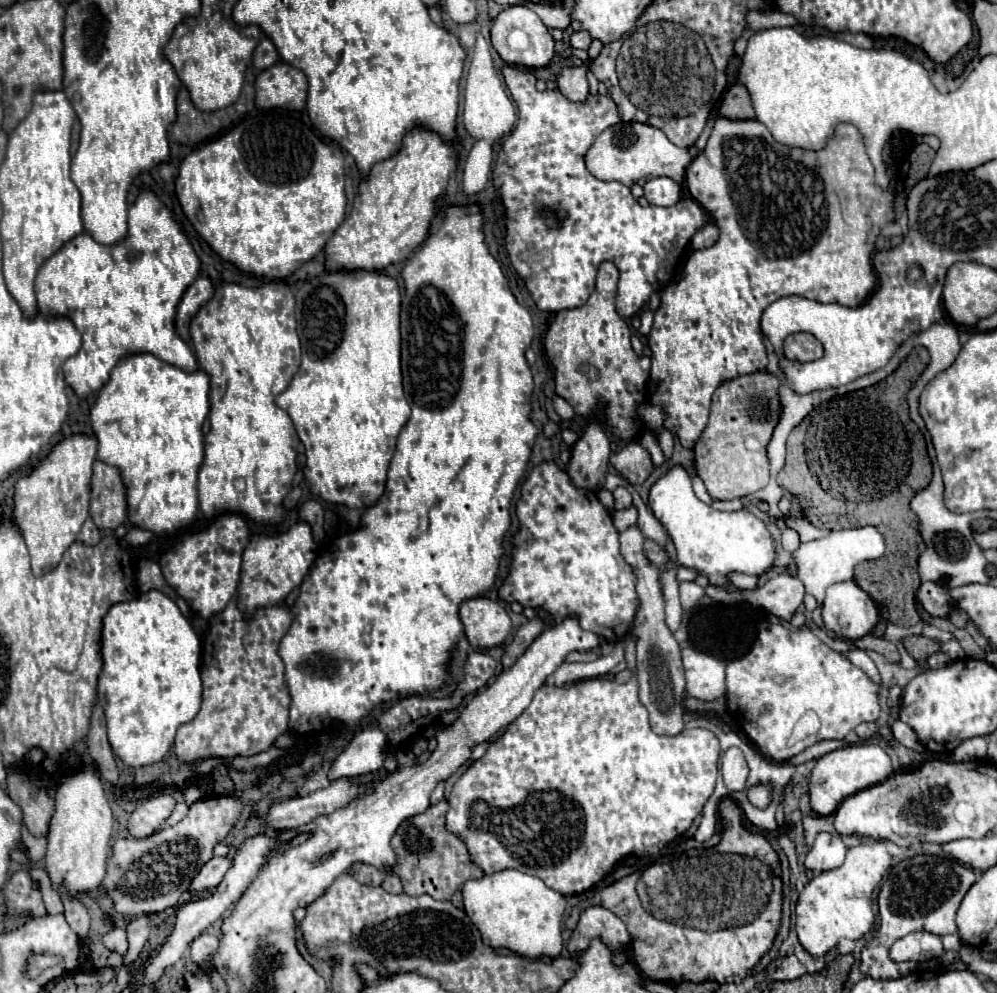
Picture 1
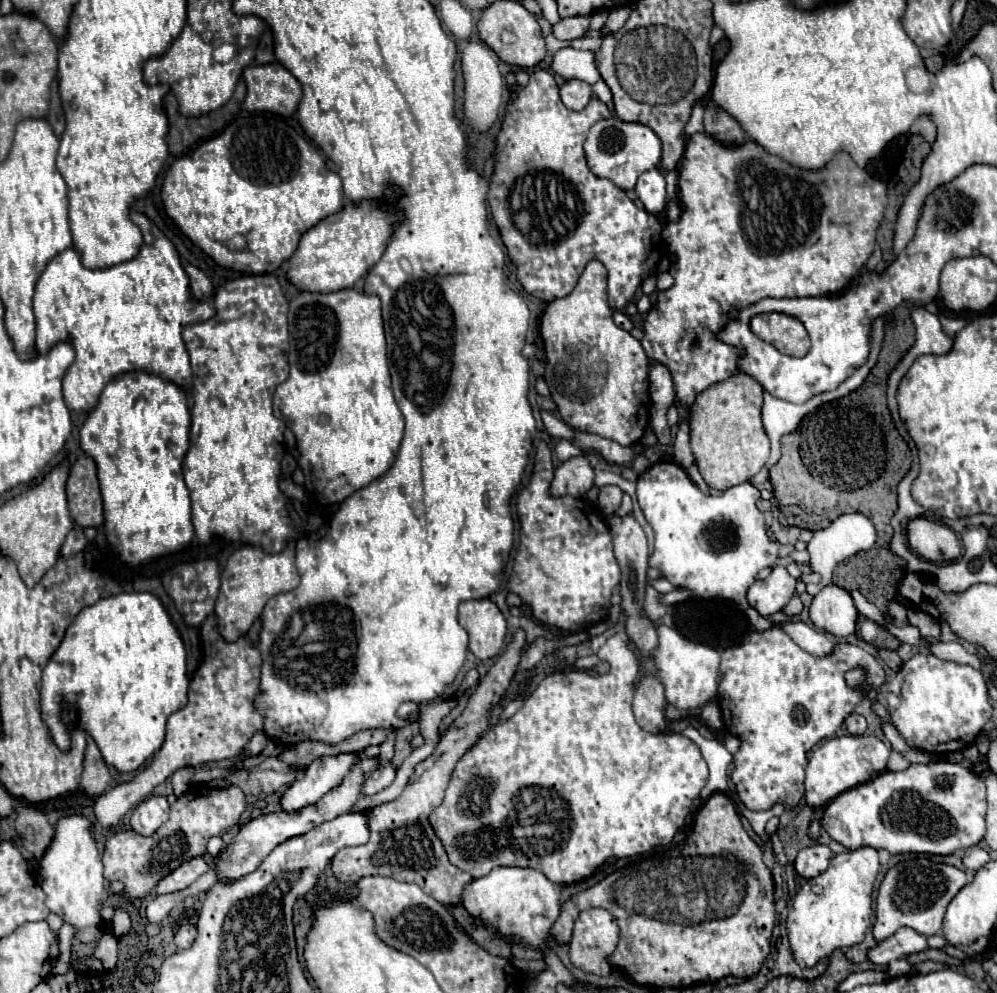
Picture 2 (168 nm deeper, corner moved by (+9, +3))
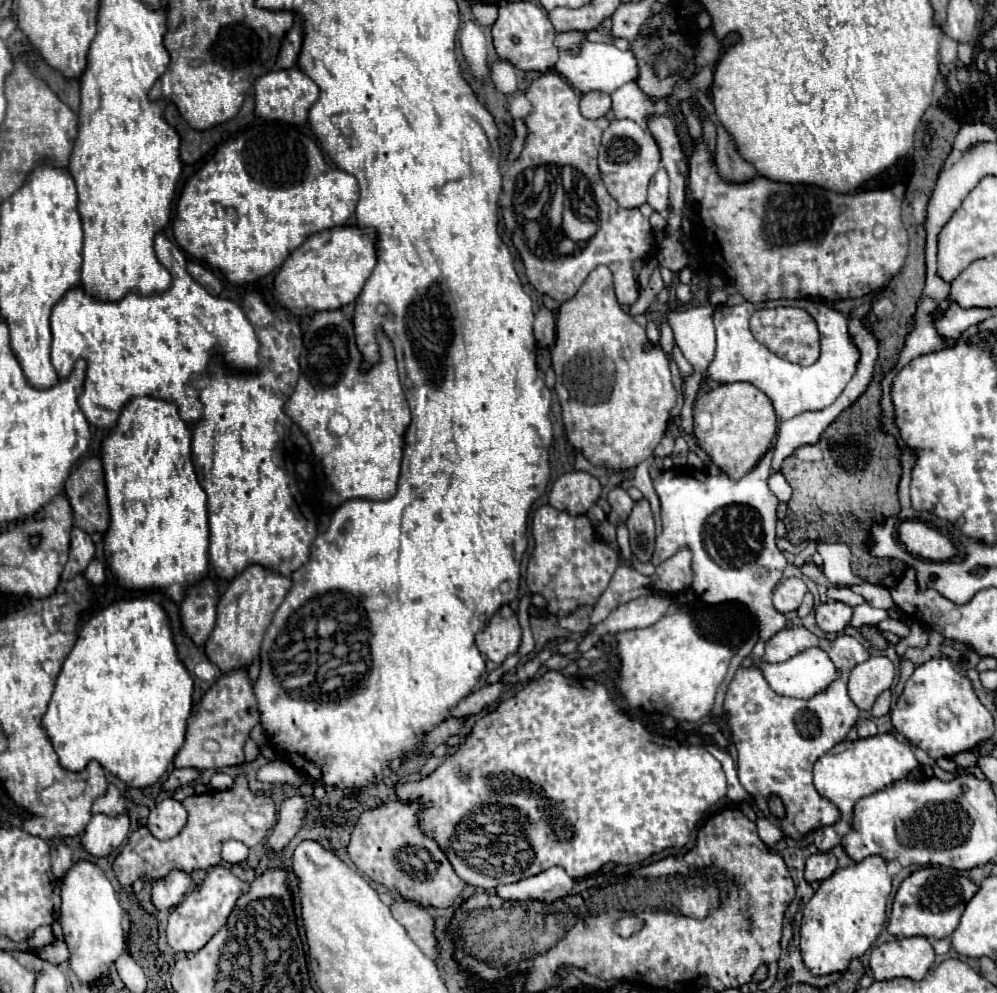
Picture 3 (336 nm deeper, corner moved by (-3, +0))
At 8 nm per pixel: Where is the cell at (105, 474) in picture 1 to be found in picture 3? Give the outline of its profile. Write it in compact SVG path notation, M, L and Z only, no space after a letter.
M87 457L71 473L65 485L73 509L73 521L87 533L105 533L109 527L109 505L103 465L99 457Z

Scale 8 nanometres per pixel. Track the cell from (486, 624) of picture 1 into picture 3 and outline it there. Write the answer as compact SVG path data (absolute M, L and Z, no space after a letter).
M503 605L489 621L483 633L475 637L479 651L491 659L493 663L501 665L507 655L517 653L521 643L521 625L517 621L517 615L511 611L509 605Z

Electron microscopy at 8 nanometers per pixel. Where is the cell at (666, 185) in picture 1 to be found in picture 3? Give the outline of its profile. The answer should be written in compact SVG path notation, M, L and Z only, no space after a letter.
M663 167L653 175L653 179L649 183L647 203L659 213L669 207L669 177L667 177L667 171Z

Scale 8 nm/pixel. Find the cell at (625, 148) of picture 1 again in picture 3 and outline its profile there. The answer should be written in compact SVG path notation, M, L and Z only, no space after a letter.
M631 119L611 121L611 125L603 131L601 147L599 147L599 173L609 191L609 195L625 209L641 207L647 199L649 177L659 169L661 153L653 139L653 135L641 129Z

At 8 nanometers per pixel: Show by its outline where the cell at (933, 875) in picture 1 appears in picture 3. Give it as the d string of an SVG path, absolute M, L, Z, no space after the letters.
M943 867L919 869L913 875L909 875L897 889L887 929L895 937L921 935L927 937L929 941L945 939L959 925L961 913L975 893L977 893L977 885L967 877L957 875L951 869L943 869Z

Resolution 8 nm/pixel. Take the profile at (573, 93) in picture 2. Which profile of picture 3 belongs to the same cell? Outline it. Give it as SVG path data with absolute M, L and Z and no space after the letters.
M591 91L581 97L581 115L587 119L605 117L611 109L611 97L601 91Z

